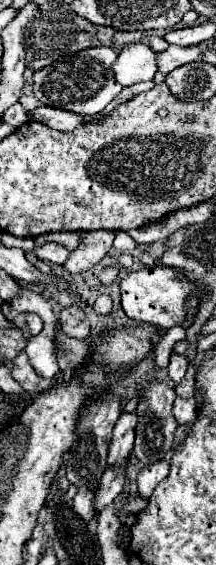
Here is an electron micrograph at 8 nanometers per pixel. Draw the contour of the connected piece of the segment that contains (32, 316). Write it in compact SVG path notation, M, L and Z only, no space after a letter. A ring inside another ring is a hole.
M28 313L26 315L26 329L28 329L30 335L38 335L42 331L42 327L44 327L44 323L36 313Z

